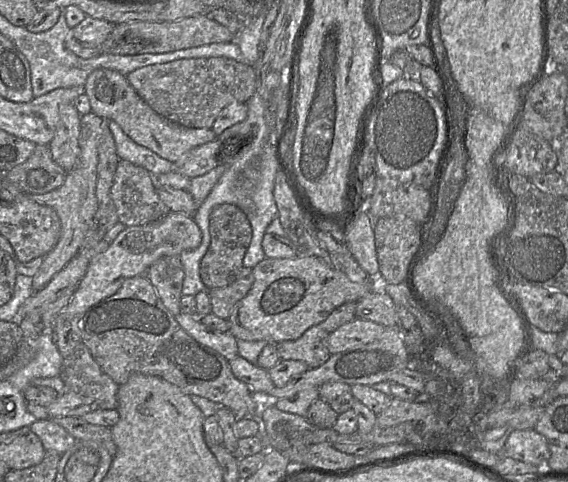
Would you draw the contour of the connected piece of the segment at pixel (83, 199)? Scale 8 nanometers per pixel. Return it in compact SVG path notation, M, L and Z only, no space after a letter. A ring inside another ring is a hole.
M91 111L81 115L80 120L80 155L76 166L66 174L61 187L46 194L28 194L35 202L53 208L61 221L60 238L43 260L39 271L33 276L33 290L45 287L81 250L83 240L91 226L98 208L96 196L98 179L98 141L103 118Z

